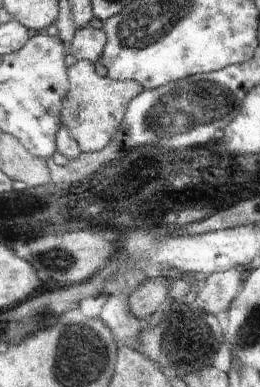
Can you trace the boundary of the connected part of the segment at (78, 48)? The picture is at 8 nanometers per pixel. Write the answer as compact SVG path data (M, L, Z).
M90 25L76 29L74 38L70 42L70 52L78 61L96 63L104 54L108 46L108 34L103 28L94 28Z

